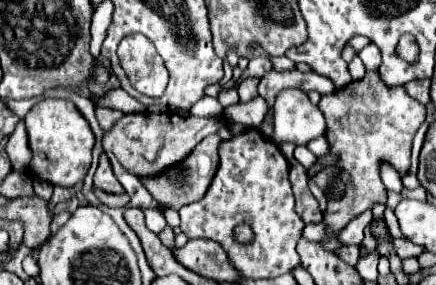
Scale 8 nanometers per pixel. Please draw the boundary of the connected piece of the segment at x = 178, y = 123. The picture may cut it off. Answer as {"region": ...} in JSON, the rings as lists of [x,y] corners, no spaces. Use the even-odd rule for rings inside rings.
{"region":[[[128,113],[104,135],[104,149],[112,151],[120,165],[136,177],[156,177],[178,165],[208,135],[226,127],[224,117],[182,117],[174,113]]]}

